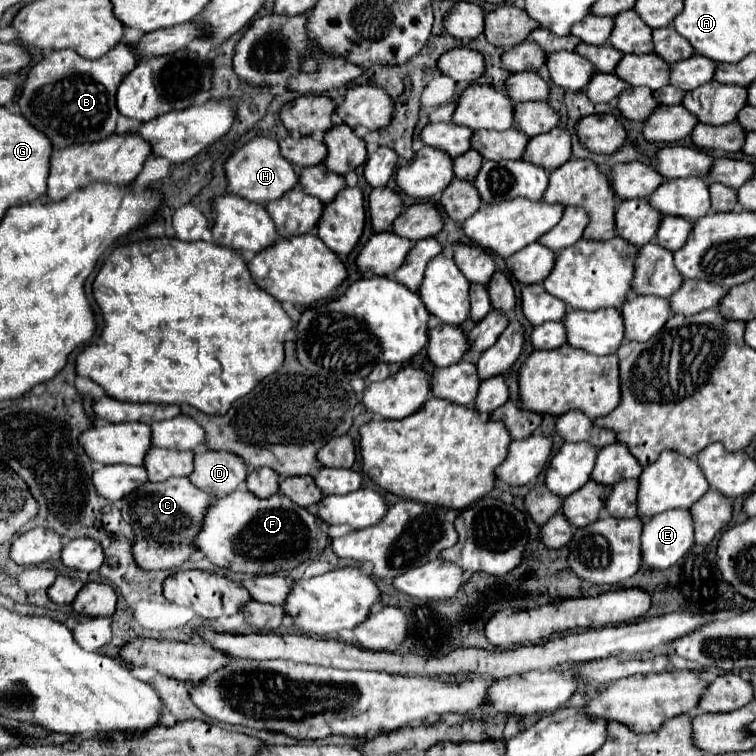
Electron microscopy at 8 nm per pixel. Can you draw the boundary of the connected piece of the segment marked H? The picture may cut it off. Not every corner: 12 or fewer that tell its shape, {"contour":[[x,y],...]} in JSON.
{"contour":[[255,136],[223,164],[227,190],[265,204],[297,184],[279,144]]}

